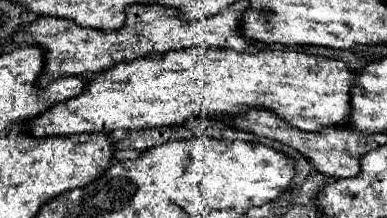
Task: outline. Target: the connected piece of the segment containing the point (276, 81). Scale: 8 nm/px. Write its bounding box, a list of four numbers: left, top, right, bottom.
[26,48,354,138]

